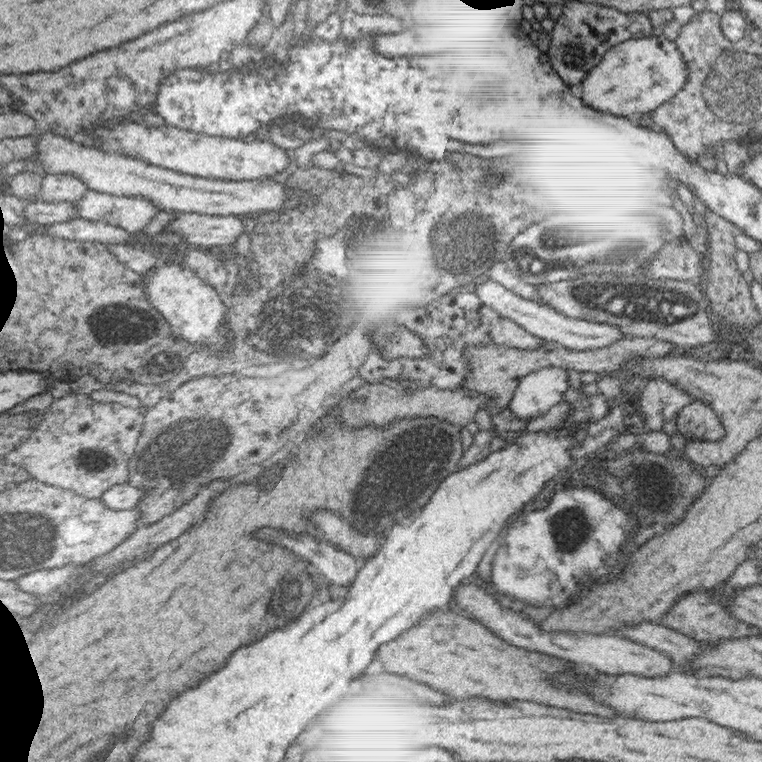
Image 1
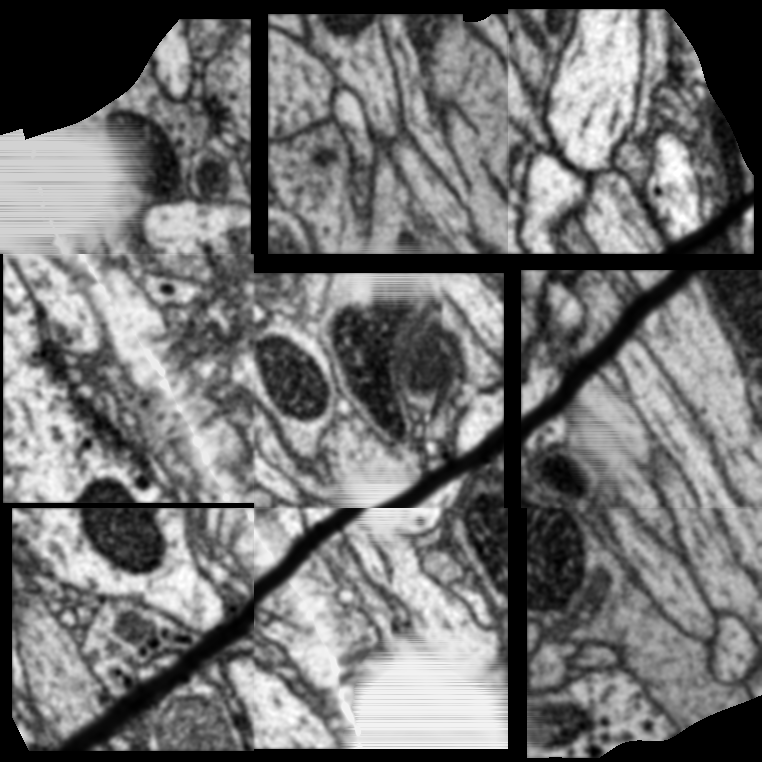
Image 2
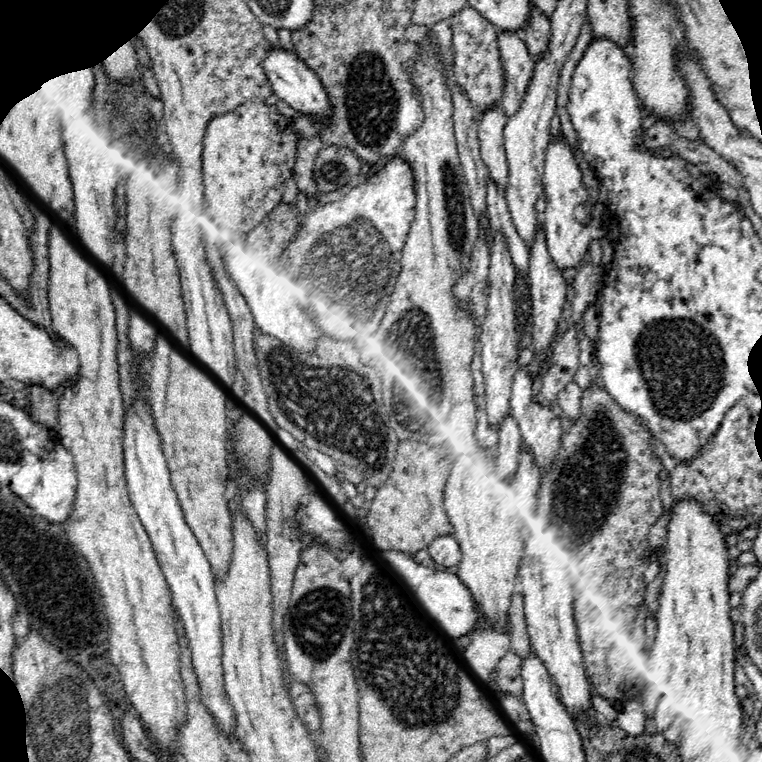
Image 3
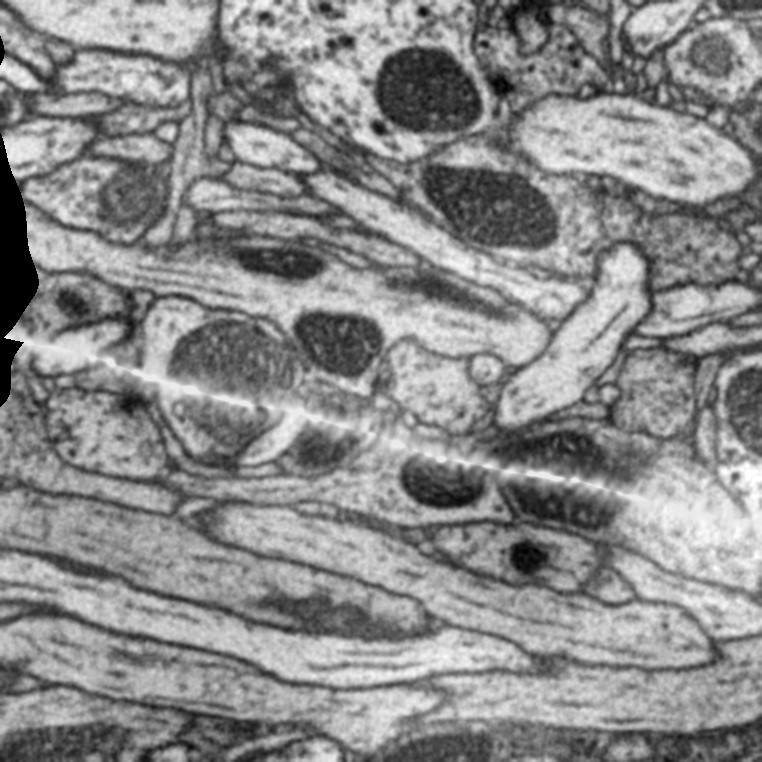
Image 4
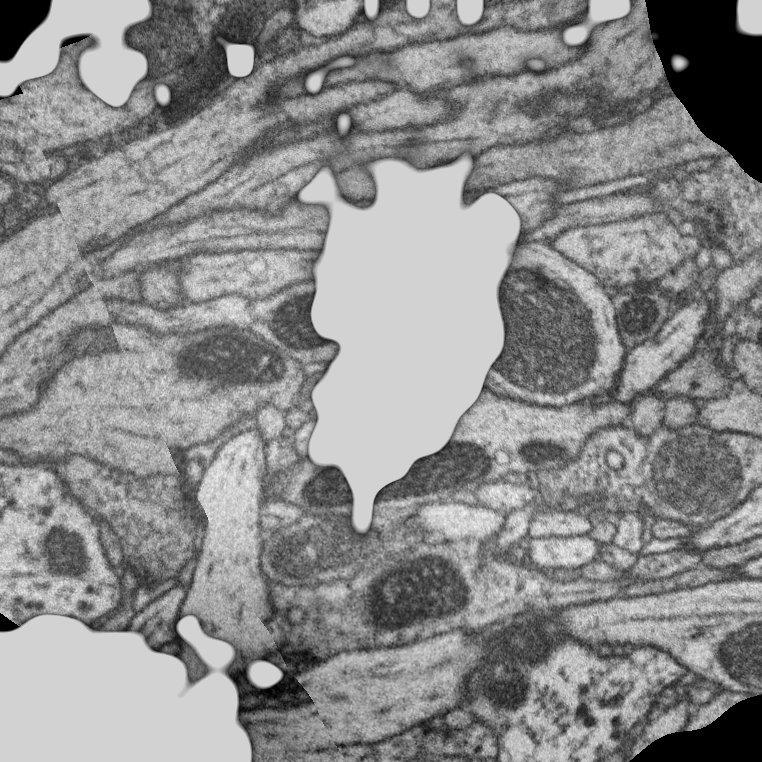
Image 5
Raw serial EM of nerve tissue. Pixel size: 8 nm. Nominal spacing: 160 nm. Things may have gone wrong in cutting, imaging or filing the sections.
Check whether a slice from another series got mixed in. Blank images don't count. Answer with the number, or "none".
none

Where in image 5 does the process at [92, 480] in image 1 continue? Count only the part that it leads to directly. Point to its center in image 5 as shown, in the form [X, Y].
[640, 250]

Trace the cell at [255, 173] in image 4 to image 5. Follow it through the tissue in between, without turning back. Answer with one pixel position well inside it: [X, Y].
[558, 524]

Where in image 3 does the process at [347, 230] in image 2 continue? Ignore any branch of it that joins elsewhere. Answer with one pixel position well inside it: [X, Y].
[269, 240]

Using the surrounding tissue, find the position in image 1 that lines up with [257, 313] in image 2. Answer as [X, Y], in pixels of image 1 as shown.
[305, 345]

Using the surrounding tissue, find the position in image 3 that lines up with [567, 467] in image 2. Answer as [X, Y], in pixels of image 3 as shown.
[314, 623]

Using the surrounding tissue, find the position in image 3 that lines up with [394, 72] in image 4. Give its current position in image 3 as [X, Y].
[684, 330]

